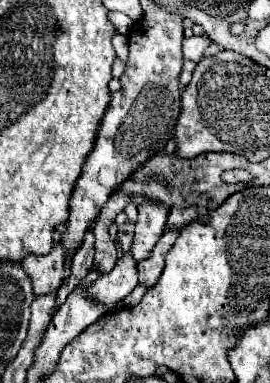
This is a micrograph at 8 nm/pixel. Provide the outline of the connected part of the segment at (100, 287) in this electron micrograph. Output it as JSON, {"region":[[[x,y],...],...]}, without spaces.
{"region":[[[128,251],[122,253],[122,259],[112,269],[112,273],[98,277],[98,281],[90,285],[90,297],[94,297],[94,301],[102,301],[102,305],[106,305],[108,311],[112,311],[114,305],[122,301],[136,285],[138,285],[138,269]]]}

